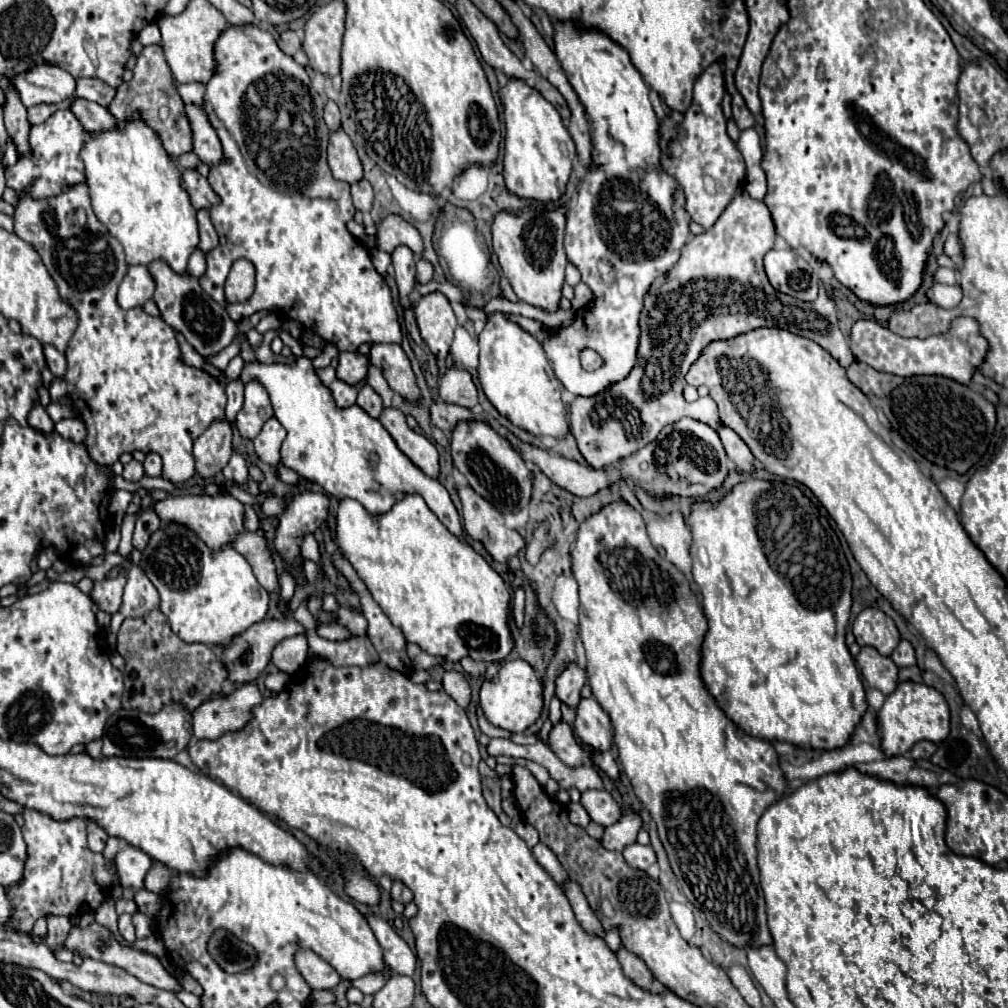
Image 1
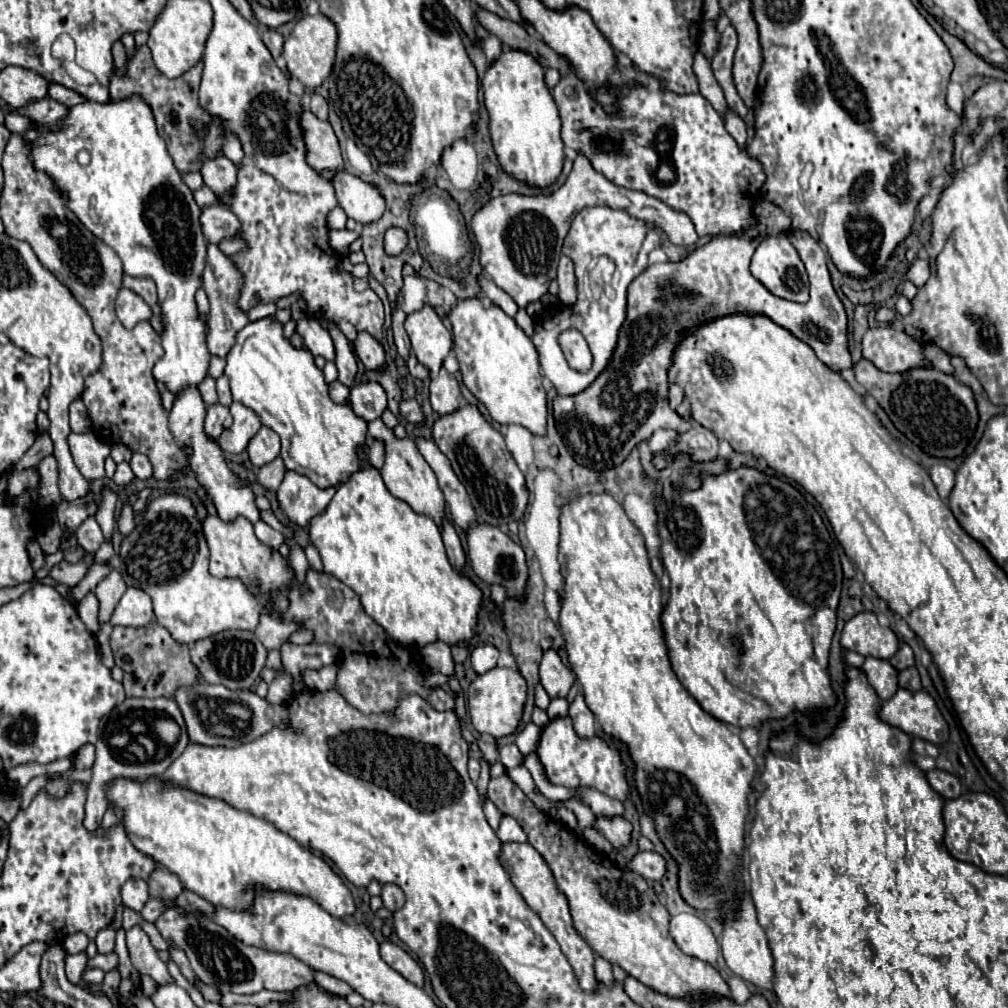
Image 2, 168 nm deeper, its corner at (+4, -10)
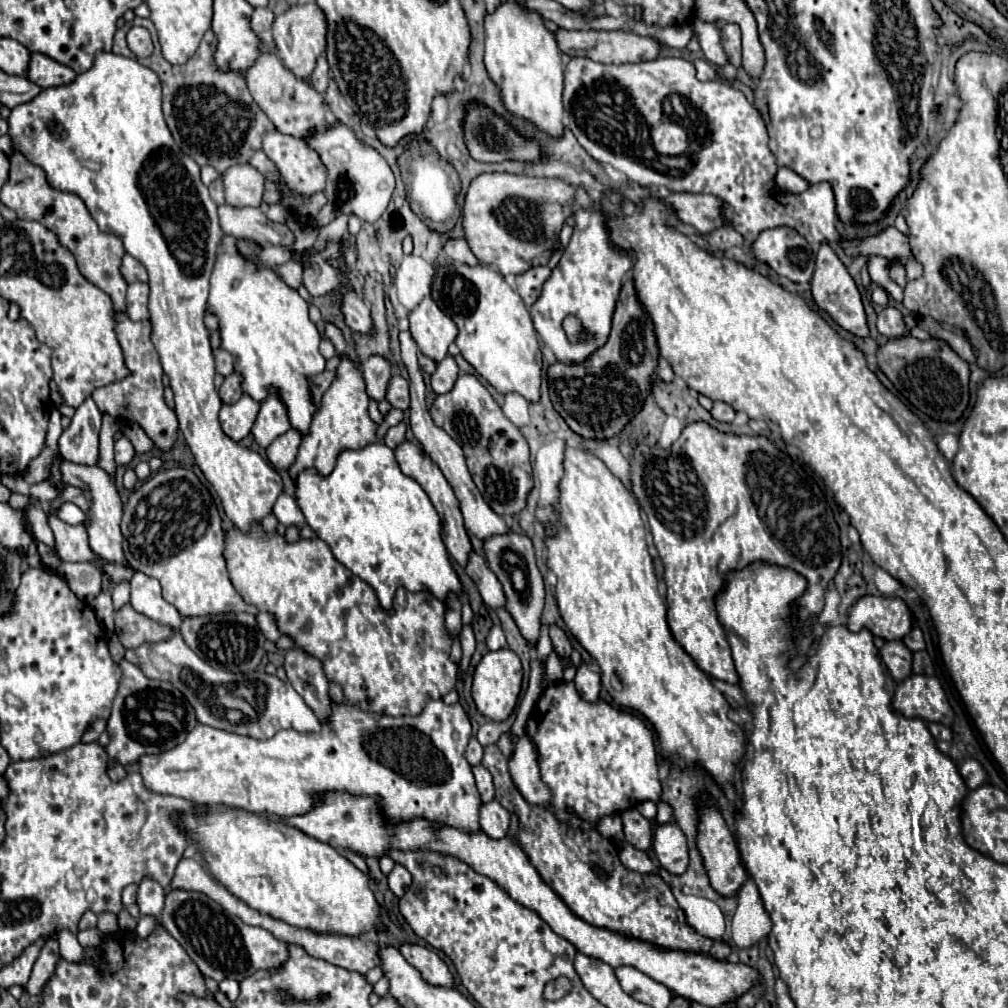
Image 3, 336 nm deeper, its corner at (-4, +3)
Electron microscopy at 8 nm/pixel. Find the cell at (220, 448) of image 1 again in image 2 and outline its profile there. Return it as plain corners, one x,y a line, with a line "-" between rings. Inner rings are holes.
211,405
207,407
207,417
205,417
205,431
209,431
209,435
213,435
213,439
217,439
221,435
221,431
225,427
229,427
231,423
231,415
229,415
229,407
225,405

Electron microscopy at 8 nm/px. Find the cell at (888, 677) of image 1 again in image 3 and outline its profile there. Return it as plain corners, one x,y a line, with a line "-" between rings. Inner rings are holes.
901,640
885,642
881,648
881,658
895,682
901,682
911,674
913,654
907,650
907,646

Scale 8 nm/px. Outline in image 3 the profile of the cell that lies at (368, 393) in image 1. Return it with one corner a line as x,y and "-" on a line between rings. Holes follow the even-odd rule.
371,356
369,360
359,362
359,370
365,378
369,398
375,402
385,400
385,390
389,388
389,378
391,378
389,362
381,356

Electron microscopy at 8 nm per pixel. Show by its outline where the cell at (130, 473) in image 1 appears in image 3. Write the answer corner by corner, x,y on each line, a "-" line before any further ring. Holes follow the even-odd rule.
121,436
121,438
115,442
115,462
117,462
119,466
129,466
131,460
133,460
133,456
135,456
133,444
131,444
125,436

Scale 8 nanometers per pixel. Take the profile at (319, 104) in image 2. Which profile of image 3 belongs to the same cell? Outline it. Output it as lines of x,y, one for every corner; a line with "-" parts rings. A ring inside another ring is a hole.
321,56
321,58
317,60
317,68
313,70
313,76
311,76
311,84
313,84
313,88
315,88
319,94
323,94
323,92
327,90
327,84
329,84
327,72
329,72
327,60
325,60
325,56

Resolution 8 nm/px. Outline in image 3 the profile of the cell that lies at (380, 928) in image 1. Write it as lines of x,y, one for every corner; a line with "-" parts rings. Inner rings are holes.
401,944
399,952
405,956
405,960
415,966
423,980
433,984
433,986
453,986
453,976
447,968
447,964
429,948
417,946
417,944

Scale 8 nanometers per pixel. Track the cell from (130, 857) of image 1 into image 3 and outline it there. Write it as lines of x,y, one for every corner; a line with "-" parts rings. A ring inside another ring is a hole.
143,878
139,882
137,904
141,908
141,914
159,918
159,914
163,910
163,900
165,900
165,890
161,888
159,882
153,882
153,878

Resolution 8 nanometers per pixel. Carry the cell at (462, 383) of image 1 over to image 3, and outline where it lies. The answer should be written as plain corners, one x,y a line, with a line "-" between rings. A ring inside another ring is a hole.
447,356
443,362
437,364
435,374
431,376
431,388
435,394
447,394
459,378
459,366
453,356

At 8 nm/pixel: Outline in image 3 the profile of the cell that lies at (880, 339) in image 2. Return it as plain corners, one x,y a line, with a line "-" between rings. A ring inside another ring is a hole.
885,306
879,312
877,330
887,338
901,338
901,336
909,334
909,330
905,326
905,320
903,320
903,314
897,308
891,308
891,306

